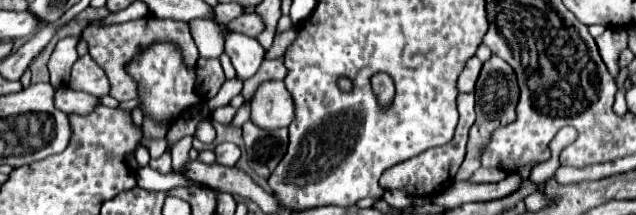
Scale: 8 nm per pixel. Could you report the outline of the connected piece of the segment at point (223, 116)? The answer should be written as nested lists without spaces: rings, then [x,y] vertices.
[[[220,106],[220,108],[216,108],[216,110],[212,112],[212,118],[214,118],[216,122],[228,126],[230,120],[234,118],[234,114],[236,114],[236,108],[232,108],[232,106]]]

